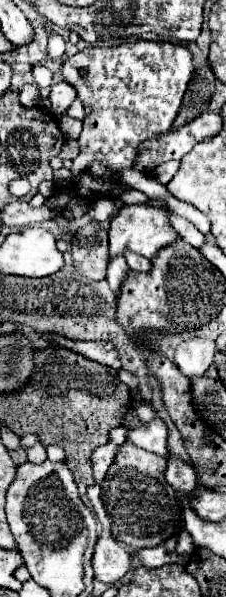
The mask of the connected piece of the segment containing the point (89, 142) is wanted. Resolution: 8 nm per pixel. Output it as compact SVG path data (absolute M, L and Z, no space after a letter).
M135 41L117 47L87 47L73 57L63 61L63 79L75 87L77 99L91 107L91 113L83 119L83 131L77 139L79 155L73 161L71 171L81 173L91 163L101 163L113 171L135 169L135 157L139 155L139 145L147 139L161 137L167 133L177 117L187 85L195 73L193 55L187 47L175 43L157 41Z

